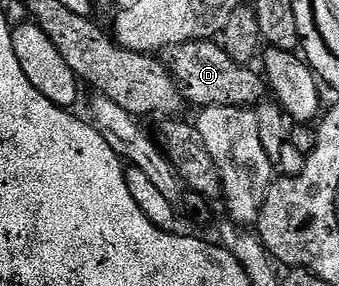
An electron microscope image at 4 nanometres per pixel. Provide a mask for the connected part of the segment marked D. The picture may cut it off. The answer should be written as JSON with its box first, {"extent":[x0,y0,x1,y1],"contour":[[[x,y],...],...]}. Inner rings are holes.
{"extent":[168,40,264,107],"contour":[[[217,40],[189,41],[169,50],[168,68],[183,102],[191,101],[197,107],[207,105],[236,105],[254,107],[263,100],[264,81],[253,73],[253,68],[239,67],[223,51]]]}

